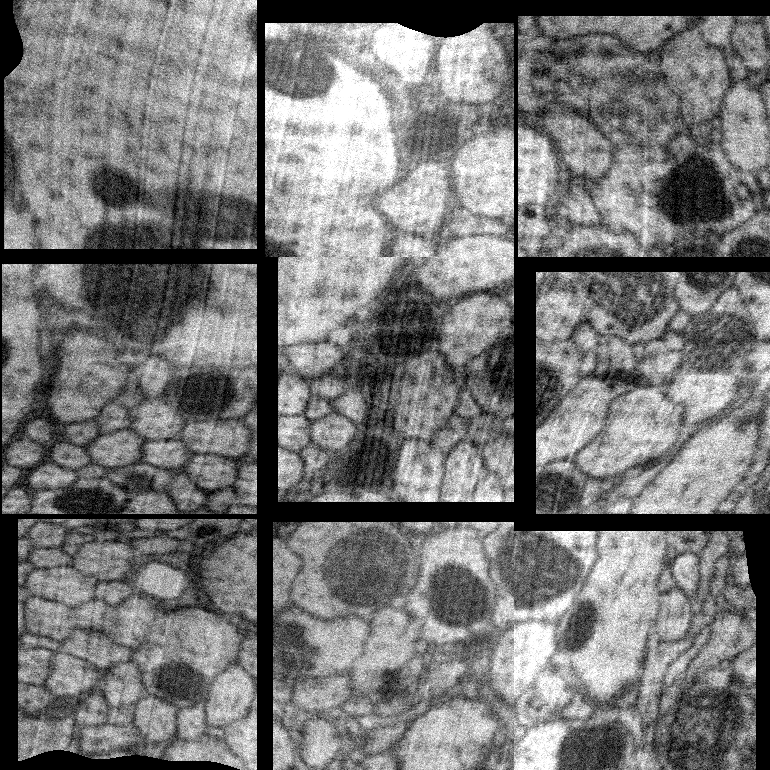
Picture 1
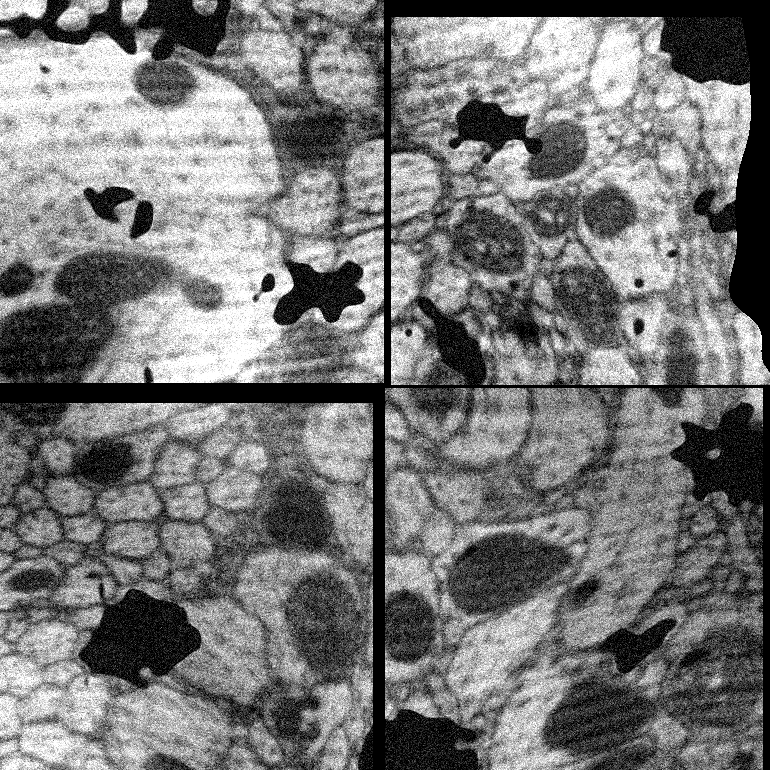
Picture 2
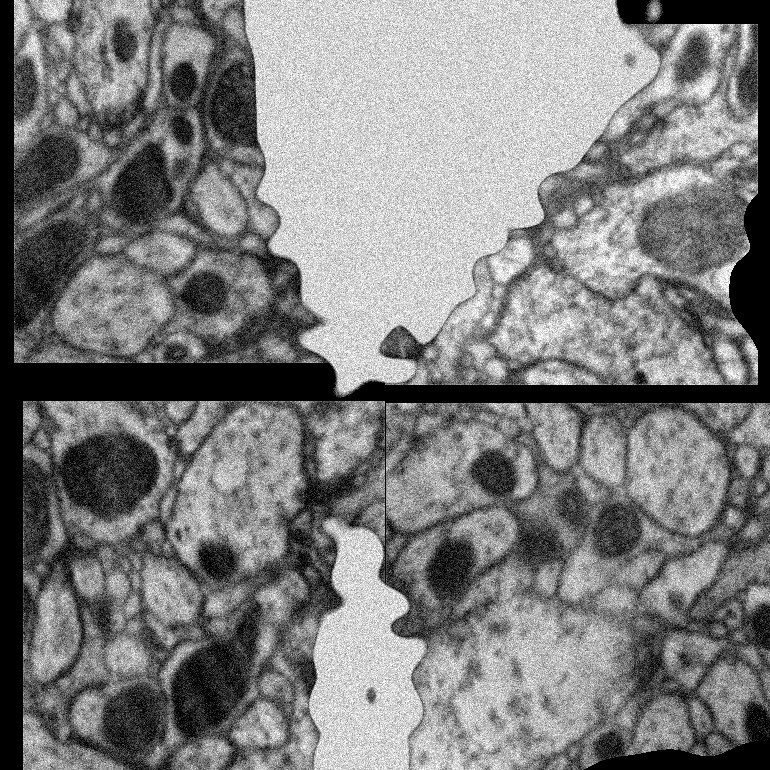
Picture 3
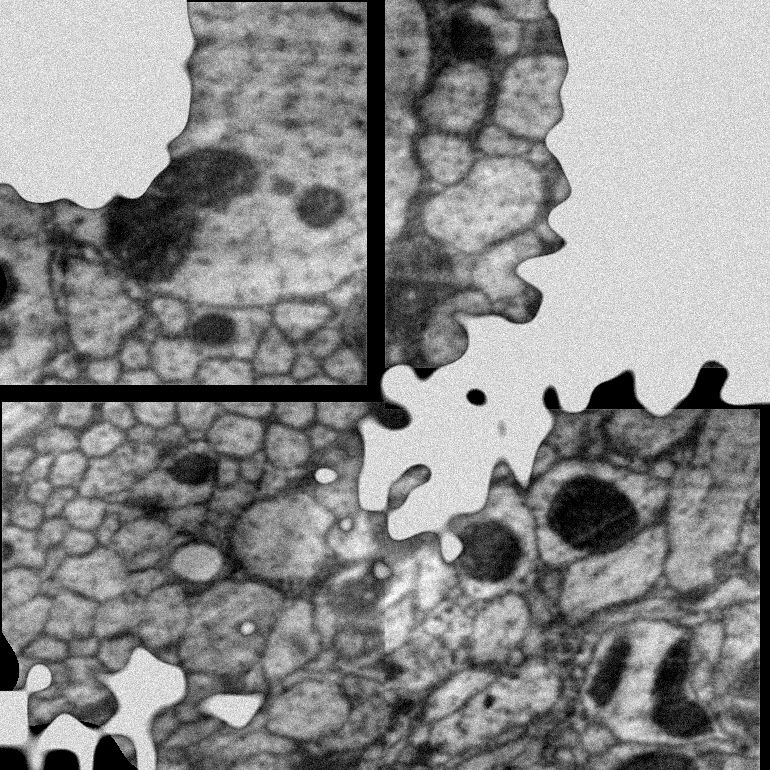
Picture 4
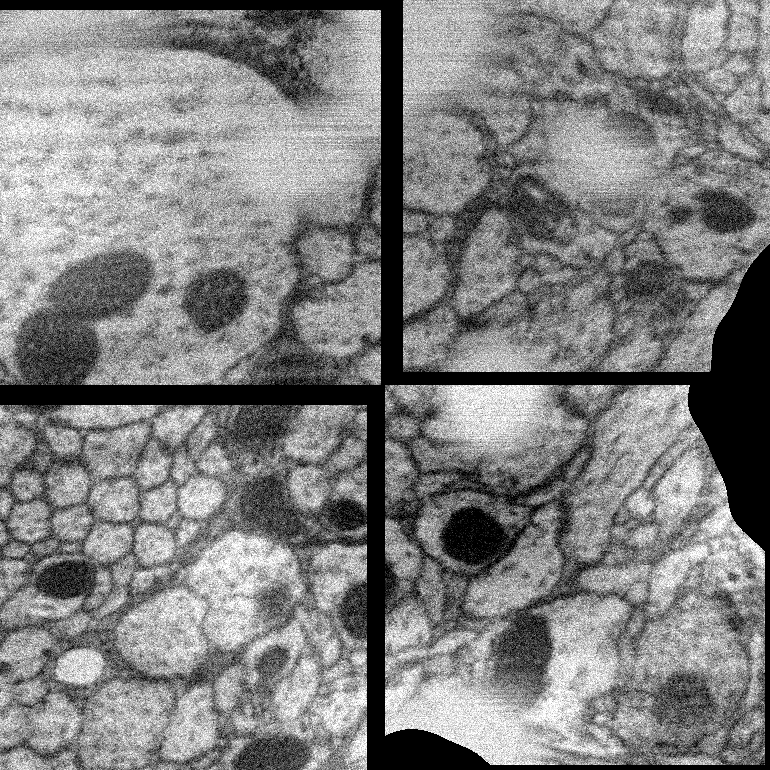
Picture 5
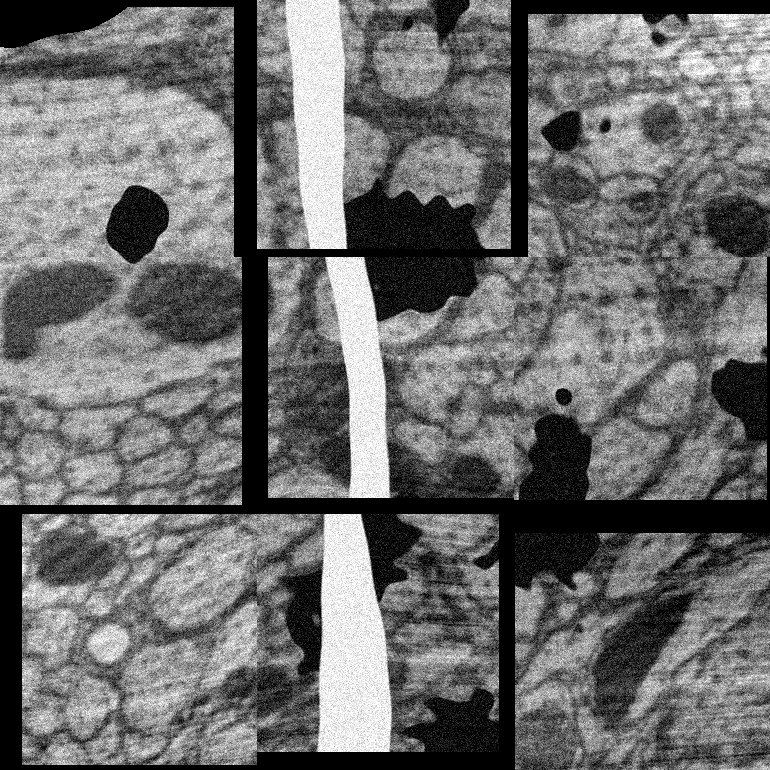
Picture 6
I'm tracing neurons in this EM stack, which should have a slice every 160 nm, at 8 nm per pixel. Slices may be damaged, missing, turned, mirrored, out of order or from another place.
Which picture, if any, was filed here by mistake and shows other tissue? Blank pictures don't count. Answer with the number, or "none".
3

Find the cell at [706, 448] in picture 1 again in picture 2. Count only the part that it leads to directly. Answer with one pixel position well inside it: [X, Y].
[661, 443]

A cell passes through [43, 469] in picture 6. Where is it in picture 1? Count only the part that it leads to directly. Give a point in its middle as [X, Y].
[153, 418]

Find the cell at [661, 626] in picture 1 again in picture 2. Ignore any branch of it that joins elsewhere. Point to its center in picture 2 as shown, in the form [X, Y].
[695, 564]

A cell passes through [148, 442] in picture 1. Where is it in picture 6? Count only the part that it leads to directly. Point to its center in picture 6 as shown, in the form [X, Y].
[42, 495]

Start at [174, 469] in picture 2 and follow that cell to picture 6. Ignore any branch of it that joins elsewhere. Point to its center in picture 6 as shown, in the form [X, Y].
[143, 437]

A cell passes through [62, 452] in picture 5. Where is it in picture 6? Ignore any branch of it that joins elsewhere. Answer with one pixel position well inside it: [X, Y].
[32, 416]

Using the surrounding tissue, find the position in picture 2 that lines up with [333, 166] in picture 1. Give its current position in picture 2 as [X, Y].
[228, 179]

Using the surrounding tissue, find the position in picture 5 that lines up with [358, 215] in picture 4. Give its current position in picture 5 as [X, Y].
[257, 304]

